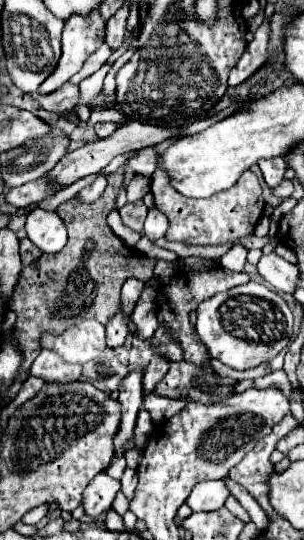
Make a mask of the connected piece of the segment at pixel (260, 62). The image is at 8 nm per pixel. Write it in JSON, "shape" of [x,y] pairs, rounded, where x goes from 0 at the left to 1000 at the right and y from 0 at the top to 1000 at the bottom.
{"shape":[[[868,37],[862,48],[836,59],[836,74],[816,81],[803,104],[796,104],[789,115],[763,126],[757,148],[750,148],[757,159],[796,156],[803,148],[816,148],[836,133],[849,133],[849,130],[888,111],[882,74],[888,74],[888,41]]]}

